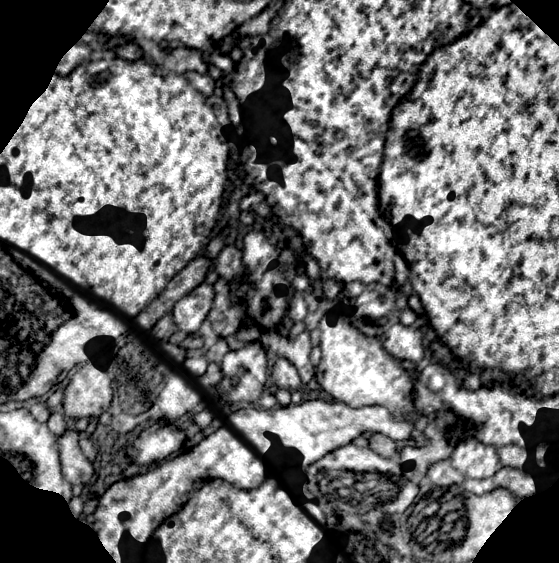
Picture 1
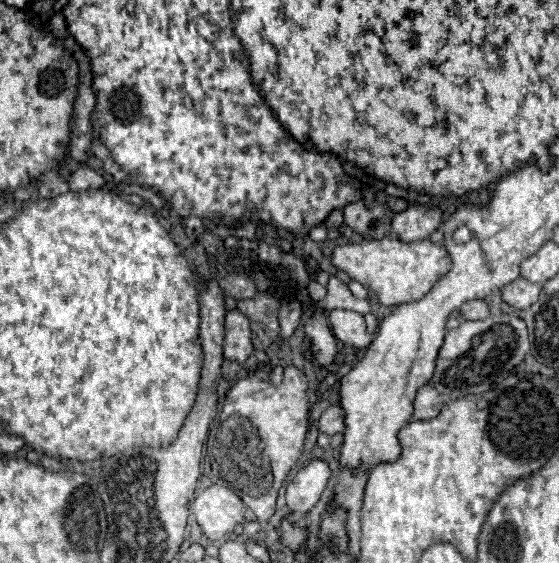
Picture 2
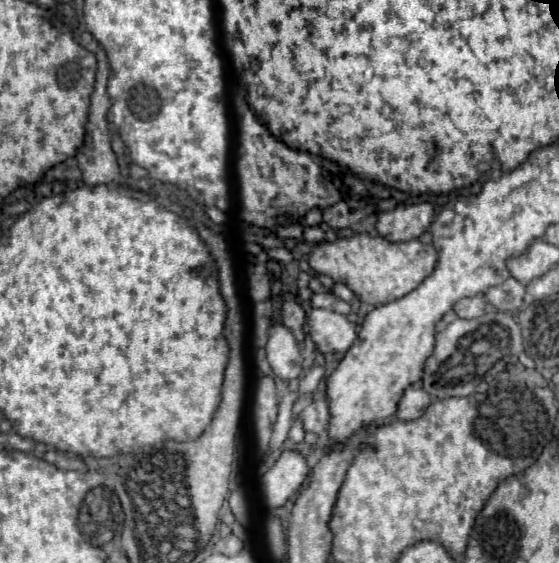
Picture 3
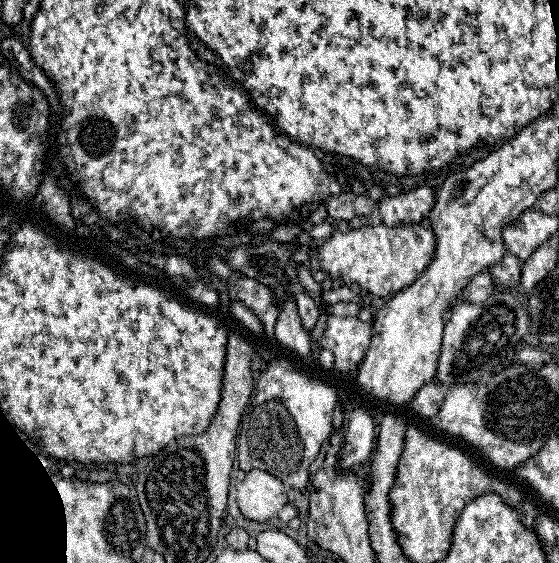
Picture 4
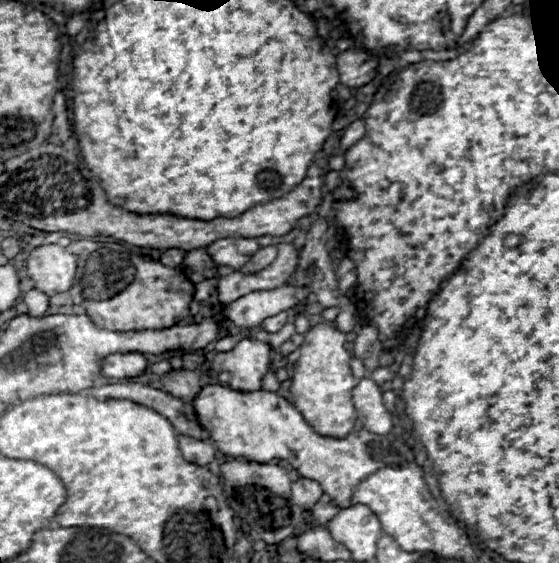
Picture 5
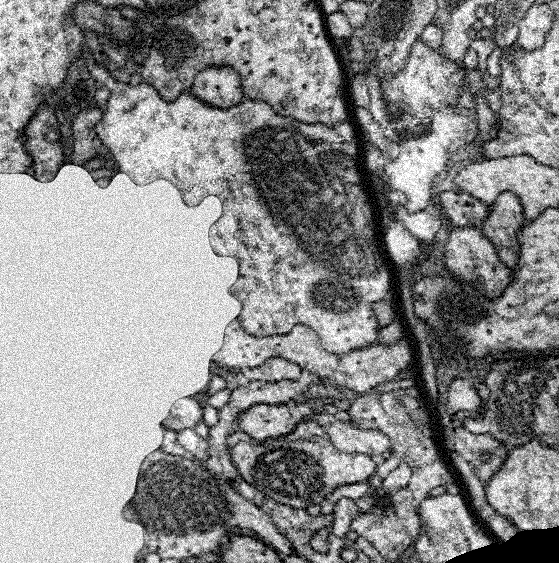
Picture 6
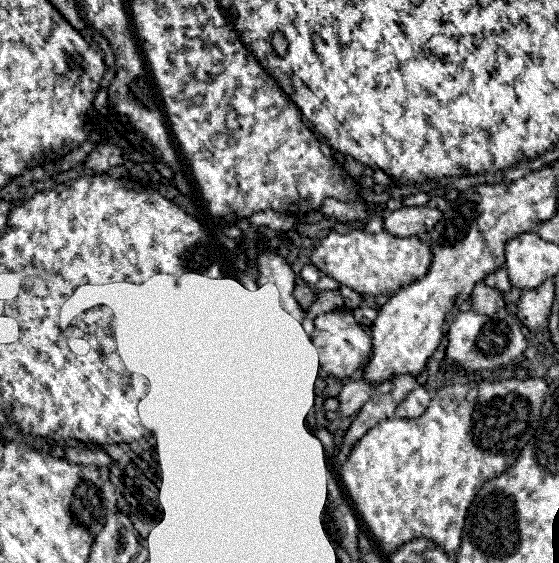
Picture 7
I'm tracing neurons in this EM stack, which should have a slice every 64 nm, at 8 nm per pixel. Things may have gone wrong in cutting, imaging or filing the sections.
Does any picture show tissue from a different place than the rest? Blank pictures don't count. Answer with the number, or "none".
6

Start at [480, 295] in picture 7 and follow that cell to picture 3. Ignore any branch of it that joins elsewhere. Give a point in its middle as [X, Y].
[470, 308]

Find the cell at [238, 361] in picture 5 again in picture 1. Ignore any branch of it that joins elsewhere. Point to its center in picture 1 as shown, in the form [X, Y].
[285, 377]

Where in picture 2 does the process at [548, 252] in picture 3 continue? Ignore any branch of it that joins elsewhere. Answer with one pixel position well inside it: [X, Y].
[549, 261]

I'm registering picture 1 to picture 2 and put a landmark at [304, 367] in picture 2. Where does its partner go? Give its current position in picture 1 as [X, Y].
[224, 377]

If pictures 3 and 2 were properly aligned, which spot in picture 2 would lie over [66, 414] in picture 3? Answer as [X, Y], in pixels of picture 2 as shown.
[56, 415]

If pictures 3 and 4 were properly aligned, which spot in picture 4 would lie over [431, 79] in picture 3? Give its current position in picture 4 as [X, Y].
[413, 63]

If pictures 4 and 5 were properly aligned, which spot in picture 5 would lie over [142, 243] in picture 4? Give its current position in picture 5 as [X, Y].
[328, 153]

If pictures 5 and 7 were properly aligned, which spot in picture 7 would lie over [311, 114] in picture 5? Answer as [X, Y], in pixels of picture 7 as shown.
[137, 210]

